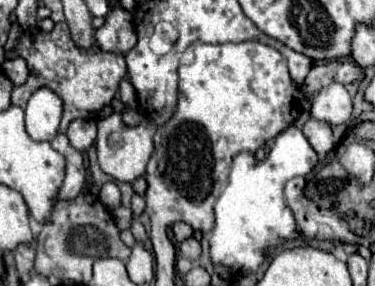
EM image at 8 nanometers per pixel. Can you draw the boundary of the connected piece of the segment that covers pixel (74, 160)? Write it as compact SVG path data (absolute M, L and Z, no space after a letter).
M59 133L53 139L51 145L53 145L53 149L57 149L65 157L65 179L63 179L63 185L61 185L59 193L57 193L57 197L61 197L61 199L73 199L85 187L83 155L75 147L69 145L67 135L63 135L63 133Z

